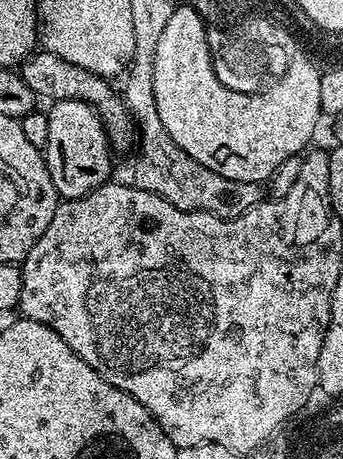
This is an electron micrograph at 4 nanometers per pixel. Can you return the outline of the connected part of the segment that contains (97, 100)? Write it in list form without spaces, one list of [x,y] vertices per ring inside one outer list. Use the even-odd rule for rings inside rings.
[[[40,49],[28,56],[18,67],[20,75],[30,85],[30,89],[41,100],[55,101],[58,99],[73,99],[89,103],[90,106],[100,116],[102,125],[108,134],[108,141],[112,144],[113,152],[120,151],[131,152],[138,143],[138,128],[136,120],[132,118],[132,112],[128,110],[124,103],[123,94],[111,87],[113,85],[107,78],[99,76],[98,73],[92,73],[88,69],[82,69],[79,65],[70,64],[62,57],[54,53]]]

